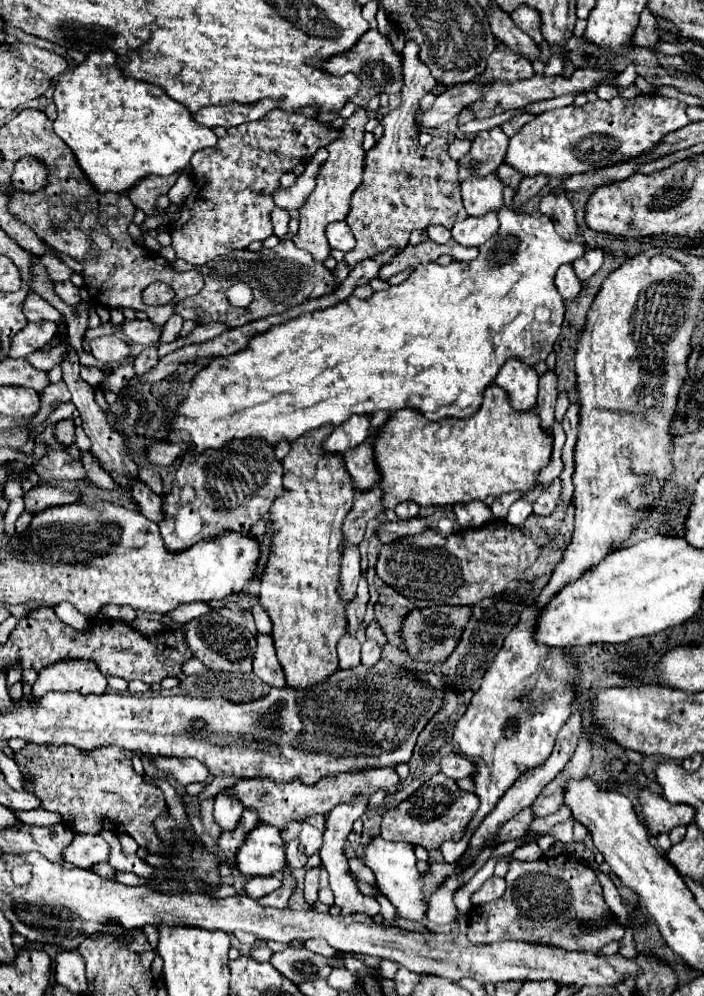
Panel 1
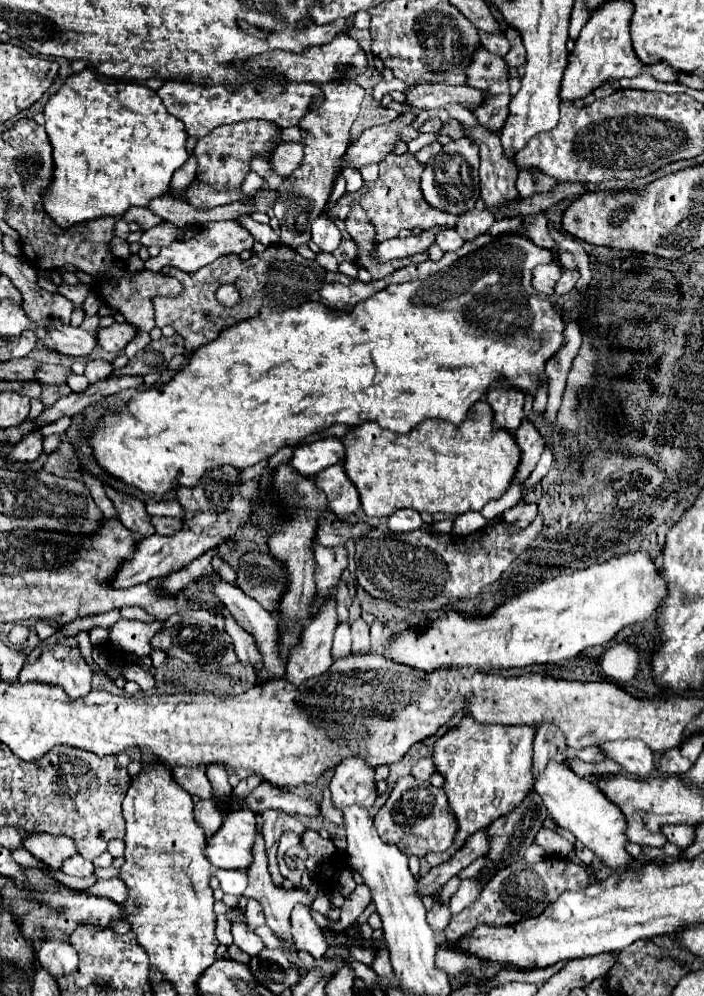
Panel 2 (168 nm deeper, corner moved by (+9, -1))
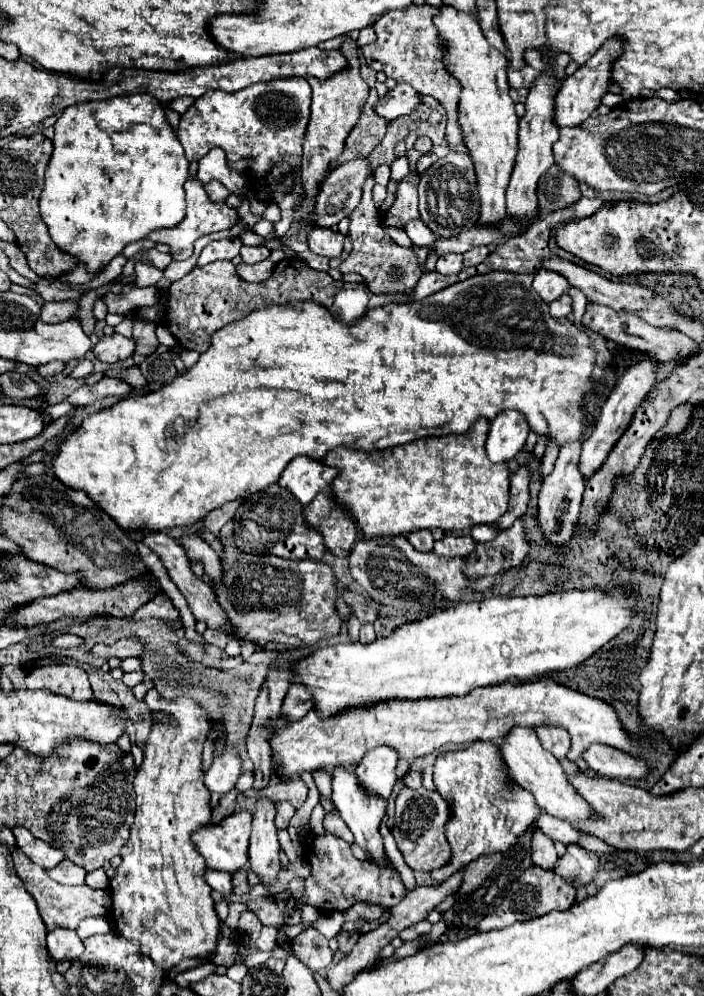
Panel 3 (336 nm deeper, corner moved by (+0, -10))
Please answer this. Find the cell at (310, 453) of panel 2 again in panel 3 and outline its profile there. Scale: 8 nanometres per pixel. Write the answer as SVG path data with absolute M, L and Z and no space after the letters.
M302 455L288 463L278 483L280 487L294 493L302 505L308 505L318 491L324 491L330 487L336 475L338 471L334 467L324 467L322 461Z

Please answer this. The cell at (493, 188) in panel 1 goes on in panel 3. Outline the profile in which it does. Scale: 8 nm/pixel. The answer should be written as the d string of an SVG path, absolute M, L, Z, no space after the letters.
M486 245L472 247L470 251L464 253L464 267L476 267L476 265L480 265L488 257L488 253L490 253L490 249Z

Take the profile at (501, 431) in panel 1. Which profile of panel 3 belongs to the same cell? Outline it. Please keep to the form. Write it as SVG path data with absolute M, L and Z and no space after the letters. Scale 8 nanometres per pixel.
M478 419L462 435L444 435L444 437L428 437L418 439L400 447L390 447L384 451L356 451L348 447L336 447L326 457L324 463L338 467L340 475L332 483L332 491L340 503L354 515L360 531L366 537L380 537L380 535L402 535L416 529L434 529L440 527L442 531L460 531L470 529L474 525L490 525L496 523L510 499L510 469L508 463L490 463L484 451L484 443L488 439L488 419Z

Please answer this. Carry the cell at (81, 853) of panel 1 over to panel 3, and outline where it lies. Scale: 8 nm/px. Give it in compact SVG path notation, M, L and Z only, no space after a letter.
M14 827L14 837L16 837L16 845L36 863L40 865L42 869L54 869L62 863L62 859L66 859L64 851L62 849L56 849L56 847L50 847L48 843L36 839L30 835L28 829L24 827Z

